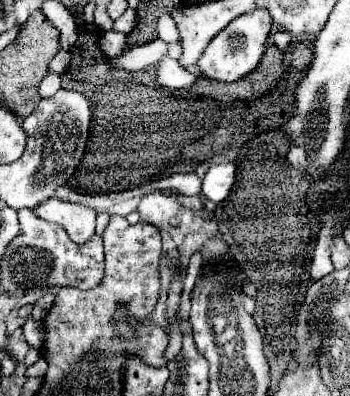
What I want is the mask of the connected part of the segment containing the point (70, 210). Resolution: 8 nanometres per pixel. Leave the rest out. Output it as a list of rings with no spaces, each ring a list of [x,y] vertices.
[[[50,199],[38,205],[36,213],[50,223],[62,225],[74,243],[86,243],[94,235],[96,211],[82,203],[66,203],[60,199]]]

